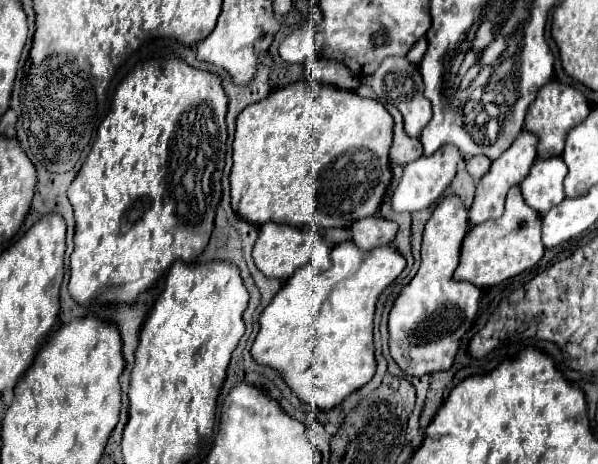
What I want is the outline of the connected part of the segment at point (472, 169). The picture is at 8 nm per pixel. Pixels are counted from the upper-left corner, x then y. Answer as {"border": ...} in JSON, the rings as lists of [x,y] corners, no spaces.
{"border":[[[471,157],[465,165],[465,169],[469,171],[469,175],[475,181],[479,181],[489,171],[489,167],[491,167],[491,159],[487,159],[487,157]]]}

